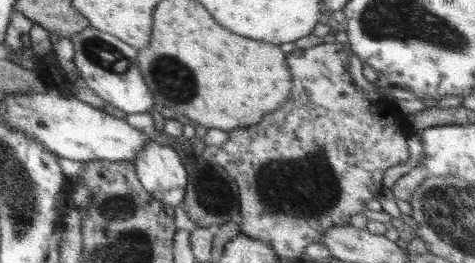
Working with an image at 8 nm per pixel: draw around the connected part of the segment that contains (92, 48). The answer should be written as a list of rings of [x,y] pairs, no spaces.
[[[92,26],[76,32],[70,37],[70,41],[74,47],[74,66],[78,70],[78,76],[84,78],[101,99],[127,115],[148,113],[156,106],[154,95],[138,67],[138,47],[130,46],[116,36],[96,30]]]

